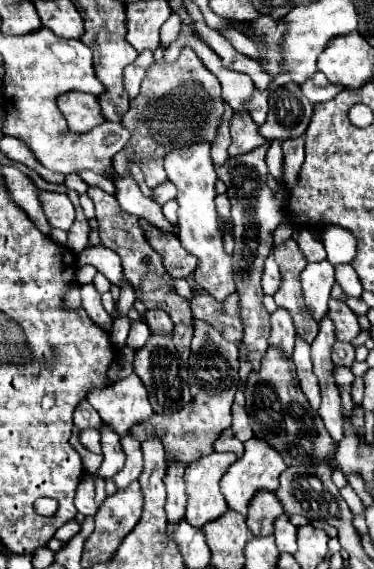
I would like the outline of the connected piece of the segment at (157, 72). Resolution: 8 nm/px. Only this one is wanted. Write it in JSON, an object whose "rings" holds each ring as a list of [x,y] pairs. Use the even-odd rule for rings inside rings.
{"rings":[[[184,47],[180,57],[174,63],[156,61],[148,67],[146,77],[140,87],[140,95],[130,101],[128,113],[122,117],[122,125],[130,131],[130,141],[126,145],[128,157],[132,155],[132,161],[138,163],[138,167],[144,173],[144,181],[148,187],[156,187],[166,181],[166,171],[162,167],[164,155],[176,147],[184,147],[188,139],[190,141],[214,141],[218,119],[214,119],[214,101],[220,99],[220,83],[216,75],[212,75],[198,59],[198,55]],[[202,107],[212,107],[210,113],[202,115]],[[206,119],[206,121],[202,121]]]}

